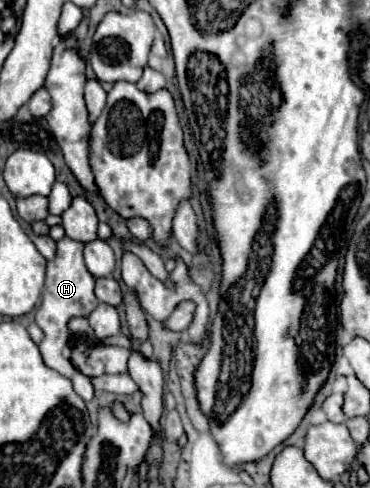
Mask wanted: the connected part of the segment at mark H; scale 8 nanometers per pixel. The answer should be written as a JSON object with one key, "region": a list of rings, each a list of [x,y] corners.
{"region":[[[63,237],[61,241],[57,241],[57,255],[53,261],[47,263],[45,291],[43,291],[41,307],[37,309],[37,315],[35,315],[35,323],[45,333],[45,339],[39,343],[45,365],[59,371],[63,377],[71,377],[75,373],[75,367],[71,365],[71,361],[63,357],[63,347],[67,345],[69,335],[71,335],[67,321],[77,315],[87,317],[99,305],[95,293],[93,293],[93,287],[95,287],[95,277],[85,267],[83,243],[73,241],[69,237]]]}

